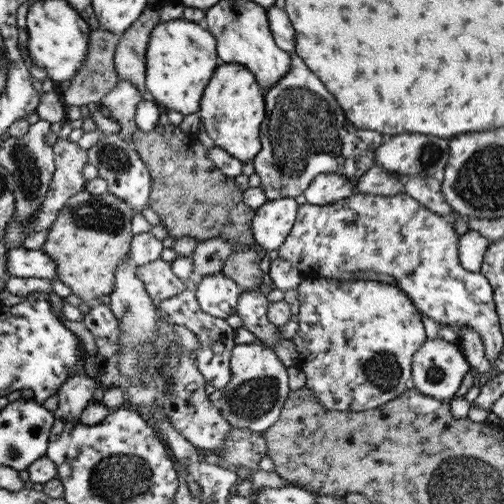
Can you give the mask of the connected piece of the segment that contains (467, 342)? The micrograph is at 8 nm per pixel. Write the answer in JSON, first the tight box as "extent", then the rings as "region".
{"extent":[457,327,496,383],"region":[[[460,327],[457,329],[459,345],[469,365],[482,374],[483,379],[481,383],[485,383],[490,378],[496,376],[496,372],[493,372],[491,362],[488,362],[485,355],[485,347],[482,344],[480,334],[472,329],[472,327]]]}

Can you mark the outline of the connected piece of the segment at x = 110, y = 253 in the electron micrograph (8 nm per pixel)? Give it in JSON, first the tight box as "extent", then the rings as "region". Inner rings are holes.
{"extent":[40,190,133,304],"region":[[[82,190],[78,194],[71,196],[60,210],[58,218],[52,223],[50,233],[46,237],[46,242],[40,250],[44,251],[56,263],[56,273],[58,280],[72,290],[72,294],[79,297],[84,304],[95,302],[100,296],[110,296],[114,291],[114,273],[125,258],[129,258],[129,248],[133,232],[131,222],[133,221],[133,210],[121,198],[112,193],[95,195],[88,190]]]}

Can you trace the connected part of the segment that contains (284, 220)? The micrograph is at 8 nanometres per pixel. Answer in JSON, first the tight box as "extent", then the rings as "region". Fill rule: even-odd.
{"extent":[252,198,299,251],"region":[[[293,198],[267,199],[252,219],[255,242],[265,251],[278,251],[296,222],[298,209],[299,204]]]}

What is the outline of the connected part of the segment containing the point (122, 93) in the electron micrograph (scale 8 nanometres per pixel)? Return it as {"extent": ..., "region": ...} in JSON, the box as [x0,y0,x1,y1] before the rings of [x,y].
{"extent":[100,80,142,142],"region":[[[120,80],[100,102],[101,108],[110,118],[118,122],[120,135],[128,142],[131,142],[132,133],[137,129],[135,116],[138,103],[142,100],[137,86]]]}

